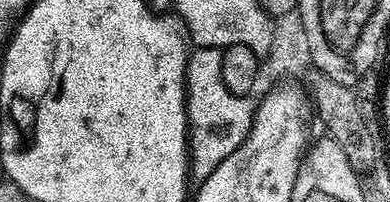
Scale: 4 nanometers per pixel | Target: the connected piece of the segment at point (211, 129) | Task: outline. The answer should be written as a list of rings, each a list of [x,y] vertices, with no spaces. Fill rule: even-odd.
[[[196,48],[187,59],[187,127],[189,173],[202,183],[222,161],[229,159],[249,135],[255,121],[256,102],[250,96],[233,95],[221,79],[221,52]],[[196,52],[196,53],[195,53]]]

